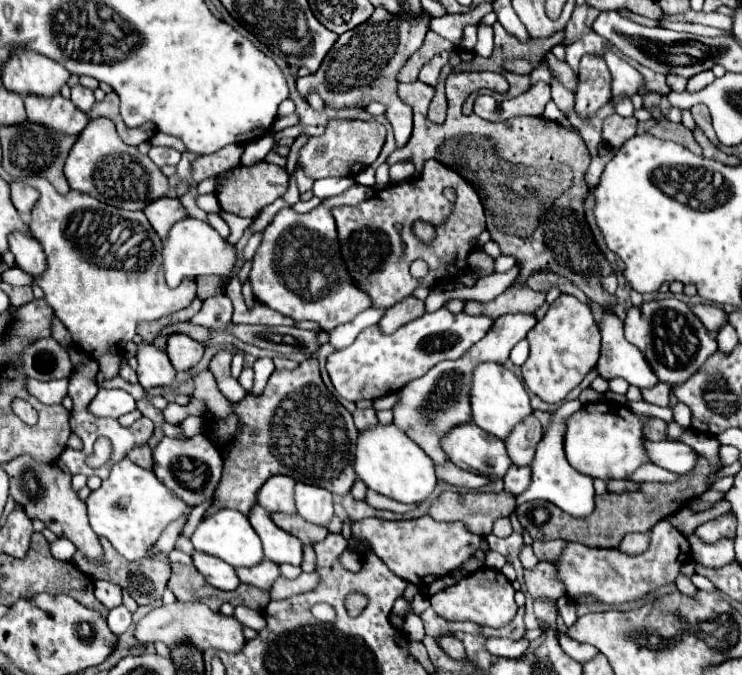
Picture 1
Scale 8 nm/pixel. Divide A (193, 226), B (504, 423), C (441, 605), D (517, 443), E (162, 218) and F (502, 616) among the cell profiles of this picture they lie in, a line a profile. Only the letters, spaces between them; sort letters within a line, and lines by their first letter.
A
B
C F
D
E

